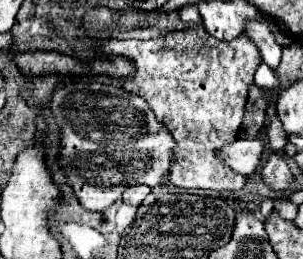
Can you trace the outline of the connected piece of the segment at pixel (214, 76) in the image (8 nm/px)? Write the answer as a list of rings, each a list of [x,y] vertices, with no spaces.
[[[191,25],[185,31],[173,31],[149,41],[103,39],[93,43],[111,55],[129,57],[137,65],[135,77],[123,79],[123,87],[141,95],[157,119],[173,131],[177,139],[175,163],[169,175],[173,185],[215,193],[237,191],[245,185],[243,175],[231,171],[215,157],[215,149],[237,139],[247,89],[253,83],[257,63],[261,63],[257,47],[245,35],[227,43],[211,37],[203,25]]]

